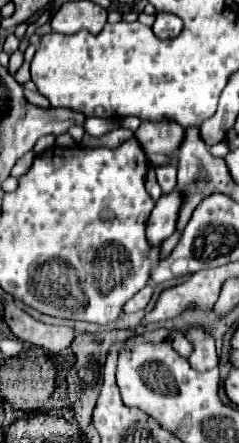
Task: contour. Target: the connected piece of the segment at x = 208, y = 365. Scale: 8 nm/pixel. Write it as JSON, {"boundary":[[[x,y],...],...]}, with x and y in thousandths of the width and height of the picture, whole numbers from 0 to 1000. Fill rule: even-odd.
{"boundary":[[[808,734],[774,743],[774,761],[799,770],[808,792],[791,801],[791,819],[816,837],[874,837],[908,824],[916,806],[900,792],[900,765],[874,743]]]}

